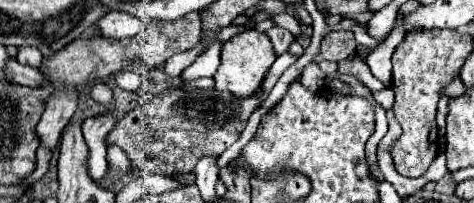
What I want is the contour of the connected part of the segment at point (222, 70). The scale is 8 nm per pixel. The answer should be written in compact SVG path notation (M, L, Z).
M245 30L237 36L233 36L231 40L227 40L223 44L223 50L221 50L221 66L219 66L219 72L213 76L219 90L229 90L233 96L239 96L239 98L247 98L247 96L255 96L259 92L259 86L263 84L265 80L265 74L269 72L273 60L277 58L275 50L273 50L273 44L271 40L257 32L257 30Z

